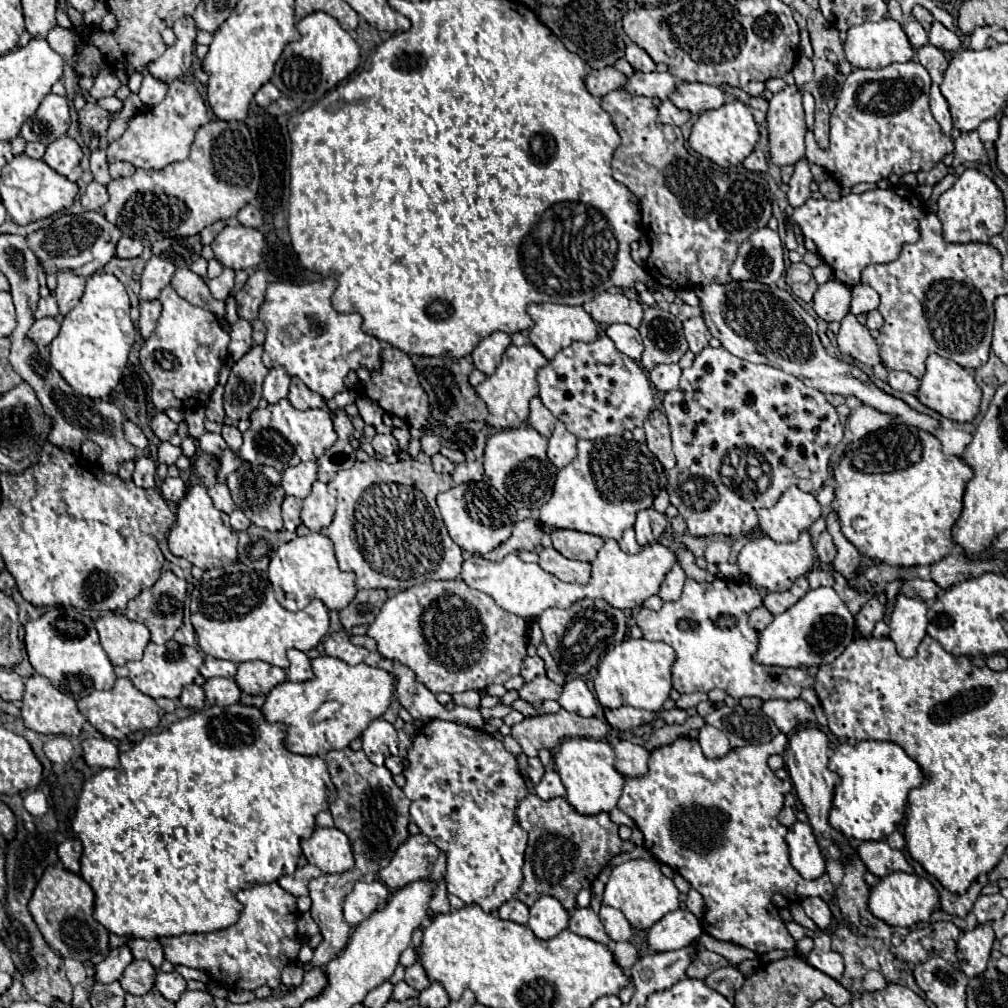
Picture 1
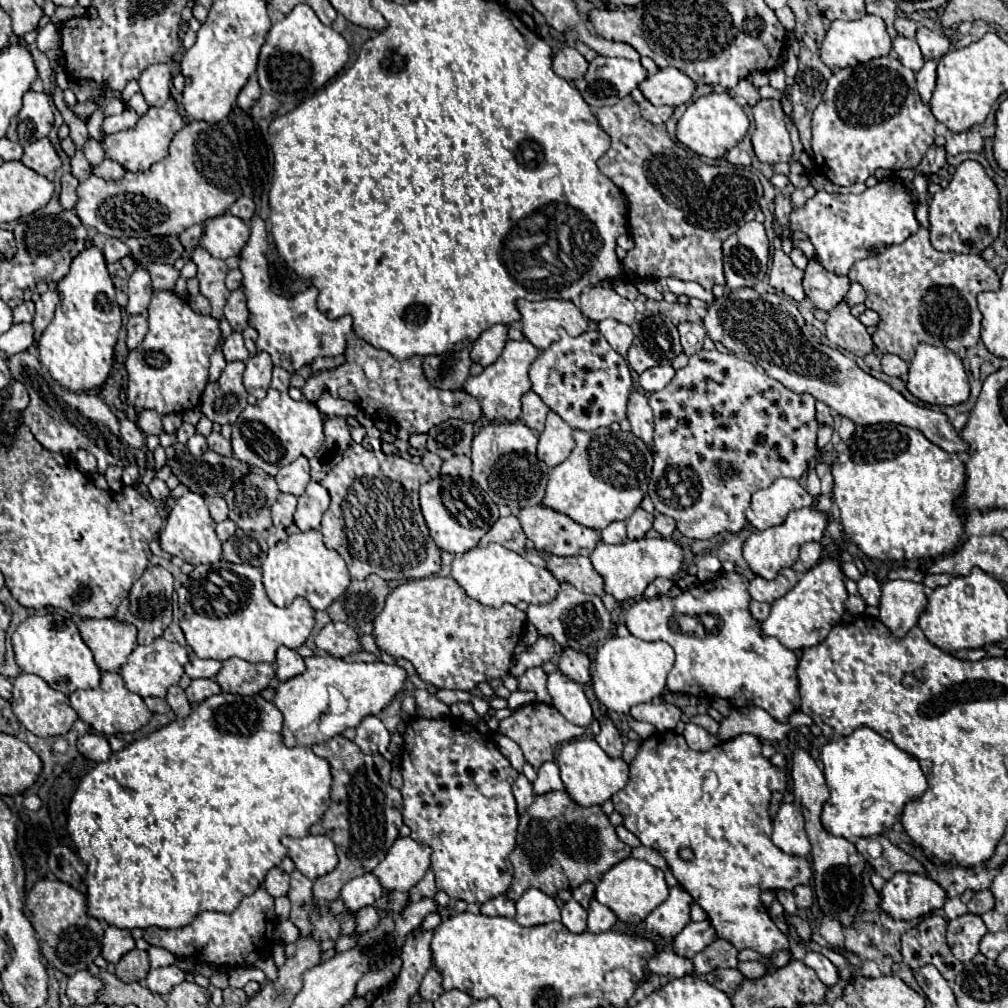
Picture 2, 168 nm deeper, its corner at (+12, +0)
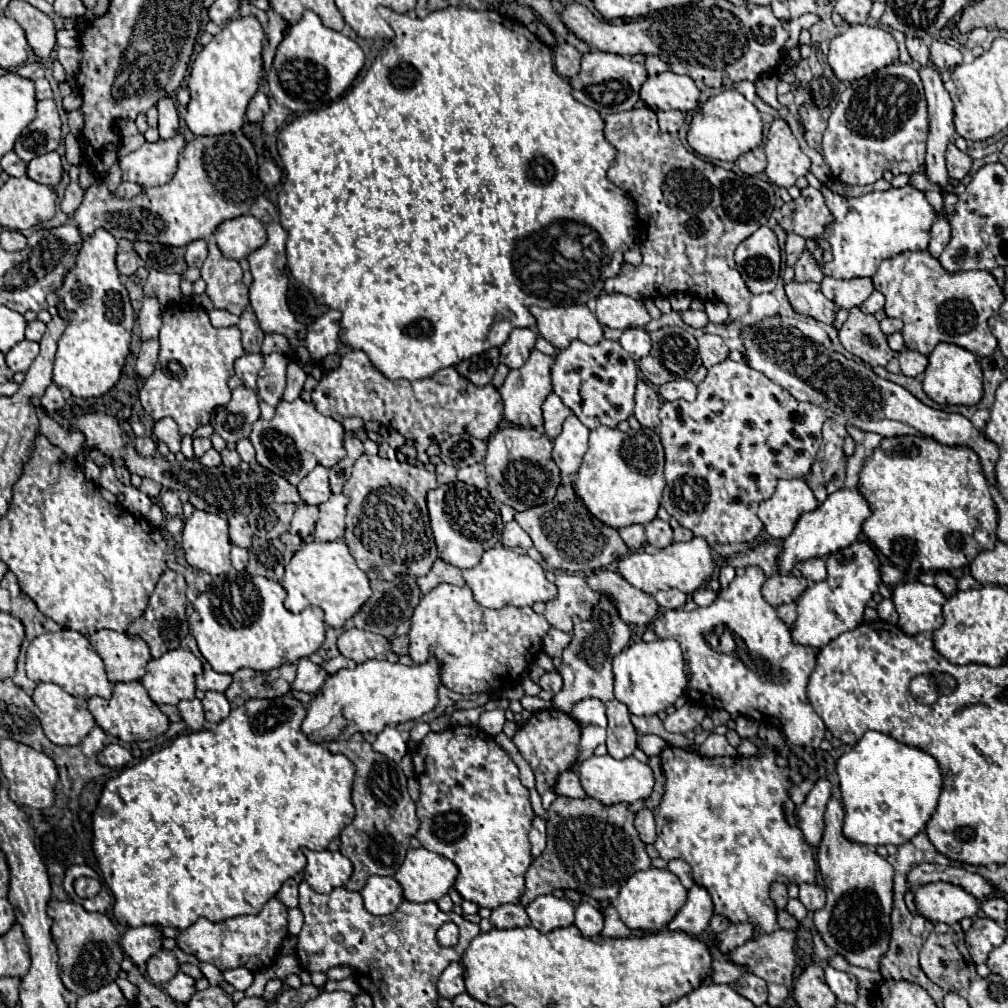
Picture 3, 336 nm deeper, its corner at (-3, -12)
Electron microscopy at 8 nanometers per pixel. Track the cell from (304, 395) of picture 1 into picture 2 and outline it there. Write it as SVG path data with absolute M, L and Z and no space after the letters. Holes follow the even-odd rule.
M274 368L270 386L280 390L280 392L288 392L288 388L290 388L290 374L284 368Z

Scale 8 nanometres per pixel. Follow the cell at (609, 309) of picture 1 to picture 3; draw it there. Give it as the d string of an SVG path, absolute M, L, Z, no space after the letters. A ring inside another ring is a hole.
M601 294L597 298L597 320L609 328L643 328L651 316L643 300L623 294Z

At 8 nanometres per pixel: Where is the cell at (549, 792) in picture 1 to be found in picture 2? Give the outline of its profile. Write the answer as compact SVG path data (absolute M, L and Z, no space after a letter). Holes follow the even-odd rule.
M544 762L538 768L538 778L534 780L534 794L540 796L554 790L564 790L564 784L558 774L558 766L554 762Z

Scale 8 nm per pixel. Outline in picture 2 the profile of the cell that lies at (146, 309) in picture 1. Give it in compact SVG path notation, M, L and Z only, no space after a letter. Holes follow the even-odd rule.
M132 314L128 318L126 330L128 330L128 348L132 350L138 344L142 344L142 340L148 332L148 316L146 314Z

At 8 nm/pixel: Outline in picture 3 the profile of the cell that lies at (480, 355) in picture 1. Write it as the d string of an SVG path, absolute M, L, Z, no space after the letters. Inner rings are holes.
M515 328L509 336L509 340L501 346L501 362L509 368L523 366L527 356L533 350L537 338L539 338L539 332L535 332L535 330Z

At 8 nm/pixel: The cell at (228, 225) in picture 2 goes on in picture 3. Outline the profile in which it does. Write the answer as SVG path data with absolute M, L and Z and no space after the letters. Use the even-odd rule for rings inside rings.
M243 214L219 224L213 232L213 238L219 250L233 260L241 260L249 256L253 250L265 244L265 224L261 224L255 216Z

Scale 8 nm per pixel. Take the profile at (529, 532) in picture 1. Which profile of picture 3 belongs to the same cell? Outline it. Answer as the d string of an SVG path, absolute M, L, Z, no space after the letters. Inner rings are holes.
M515 520L505 524L505 528L503 528L503 544L509 546L509 548L523 548L523 550L533 546L527 532Z

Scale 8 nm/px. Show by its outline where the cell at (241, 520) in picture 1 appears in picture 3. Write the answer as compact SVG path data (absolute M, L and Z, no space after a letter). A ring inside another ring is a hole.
M233 546L231 550L231 562L233 562L233 568L235 570L245 570L247 562L249 562L249 556L247 556L247 550L245 548L239 548L239 546Z

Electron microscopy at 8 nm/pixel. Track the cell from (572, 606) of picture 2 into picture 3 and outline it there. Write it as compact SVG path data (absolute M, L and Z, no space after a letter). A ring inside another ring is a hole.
M565 572L557 574L555 584L559 588L559 594L553 602L547 602L545 618L551 626L555 626L563 632L571 632L573 616L589 620L591 610L597 602L597 594L587 586L587 582L581 576L573 576L573 574L565 574Z

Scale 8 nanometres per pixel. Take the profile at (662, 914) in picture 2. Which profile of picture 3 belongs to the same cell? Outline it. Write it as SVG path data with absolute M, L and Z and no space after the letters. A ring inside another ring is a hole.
M693 884L685 906L677 912L677 916L669 922L667 928L669 930L683 930L687 934L697 936L709 926L711 916L713 916L713 902L711 902L709 892L703 886Z

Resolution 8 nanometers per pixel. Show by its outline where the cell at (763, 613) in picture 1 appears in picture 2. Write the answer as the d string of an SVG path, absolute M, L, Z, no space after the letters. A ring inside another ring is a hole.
M752 600L752 602L750 602L750 614L752 614L752 618L754 618L754 620L764 622L764 620L768 618L768 614L770 614L770 604Z

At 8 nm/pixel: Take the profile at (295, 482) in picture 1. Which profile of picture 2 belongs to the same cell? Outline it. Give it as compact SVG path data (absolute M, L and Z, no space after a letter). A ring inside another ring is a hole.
M300 456L292 464L280 468L280 472L276 474L276 482L278 482L280 492L300 496L304 492L306 484L310 482L310 464L308 464L308 460L304 456Z

